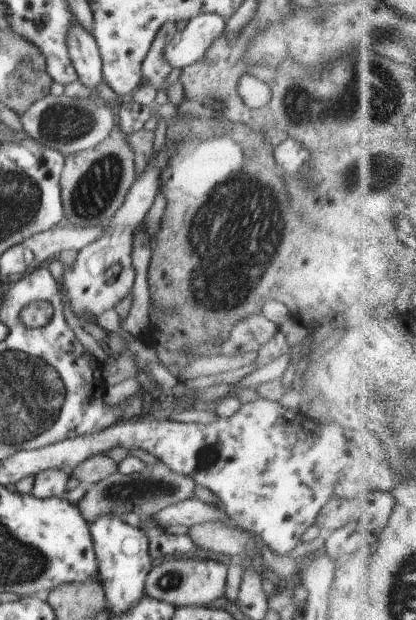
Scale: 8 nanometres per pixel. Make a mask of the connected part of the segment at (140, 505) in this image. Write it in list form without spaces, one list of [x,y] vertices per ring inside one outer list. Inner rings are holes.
[[[158,460],[154,465],[146,464],[140,472],[124,476],[116,471],[99,483],[85,486],[86,495],[76,505],[91,527],[99,516],[122,517],[137,512],[144,519],[153,517],[162,509],[193,497],[196,483],[189,476],[172,472],[161,460]]]

